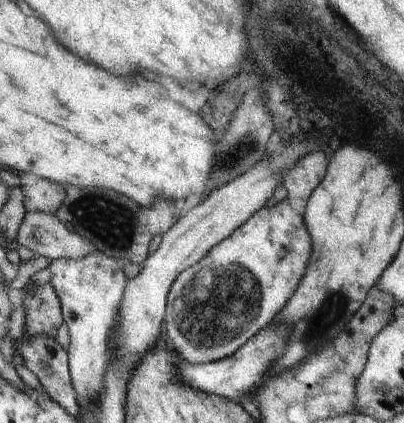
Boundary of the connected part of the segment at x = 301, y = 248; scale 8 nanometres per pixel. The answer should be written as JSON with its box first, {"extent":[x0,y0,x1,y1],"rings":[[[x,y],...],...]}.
{"extent":[165,199,313,364],"rings":[[[283,199],[278,201],[275,206],[270,208],[263,207],[259,212],[255,212],[242,226],[239,226],[230,237],[219,242],[206,257],[201,258],[196,264],[184,269],[183,272],[176,277],[170,292],[167,294],[165,322],[168,342],[170,342],[172,346],[175,346],[174,349],[178,352],[180,358],[186,359],[188,362],[194,364],[204,364],[230,357],[231,354],[234,354],[238,349],[242,348],[246,342],[250,341],[260,329],[263,329],[266,325],[270,325],[276,316],[284,310],[287,306],[287,302],[291,300],[296,290],[298,290],[298,286],[305,276],[305,271],[308,270],[309,261],[312,257],[312,248],[313,242],[311,234],[305,226],[305,220],[302,215],[292,209],[292,206],[288,203],[288,199]]]}

